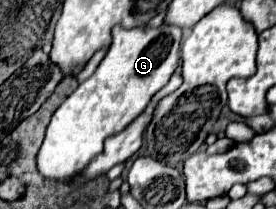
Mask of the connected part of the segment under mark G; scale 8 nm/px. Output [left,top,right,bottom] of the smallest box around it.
[36,25,182,181]

